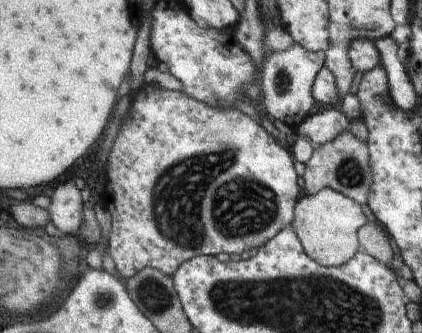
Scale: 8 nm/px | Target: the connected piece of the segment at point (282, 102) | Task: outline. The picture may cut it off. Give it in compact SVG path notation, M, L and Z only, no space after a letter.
M294 42L288 49L267 54L259 66L257 83L263 96L265 115L277 119L295 130L301 124L315 99L311 96L311 87L317 71L323 67L324 52L312 53Z

